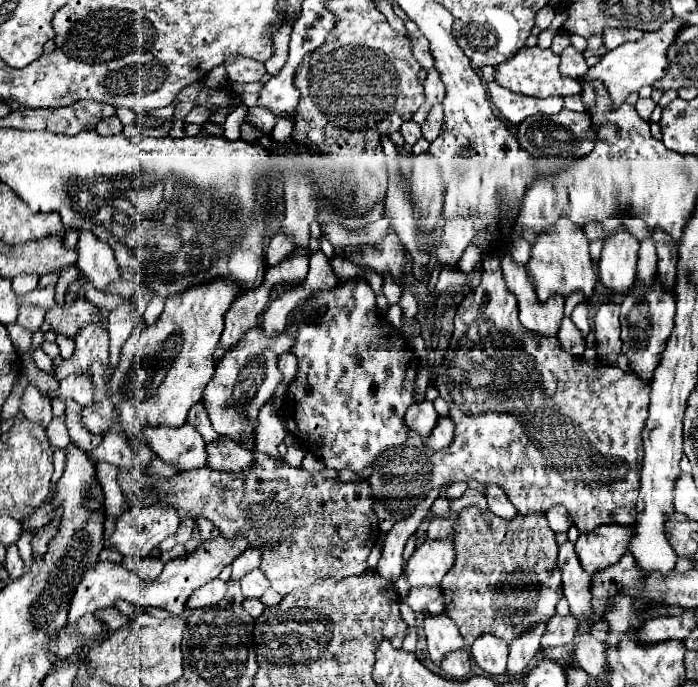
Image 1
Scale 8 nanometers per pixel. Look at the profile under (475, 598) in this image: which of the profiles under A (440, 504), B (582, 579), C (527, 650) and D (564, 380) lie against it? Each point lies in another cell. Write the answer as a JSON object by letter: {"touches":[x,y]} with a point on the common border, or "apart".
{"A":{"touches":[443,516]},"B":{"touches":[559,571]},"C":{"touches":[527,627]},"D":{"touches":[531,513]}}

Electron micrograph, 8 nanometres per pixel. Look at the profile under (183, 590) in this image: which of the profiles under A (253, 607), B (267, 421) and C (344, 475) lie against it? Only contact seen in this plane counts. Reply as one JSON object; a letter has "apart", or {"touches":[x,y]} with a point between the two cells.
{"A":"apart","B":"apart","C":"apart"}

